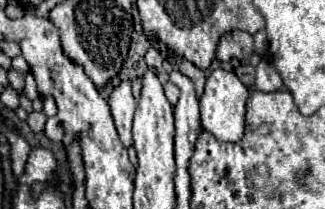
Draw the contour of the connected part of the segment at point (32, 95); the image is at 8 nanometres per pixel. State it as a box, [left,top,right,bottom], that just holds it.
[24,72,40,101]

